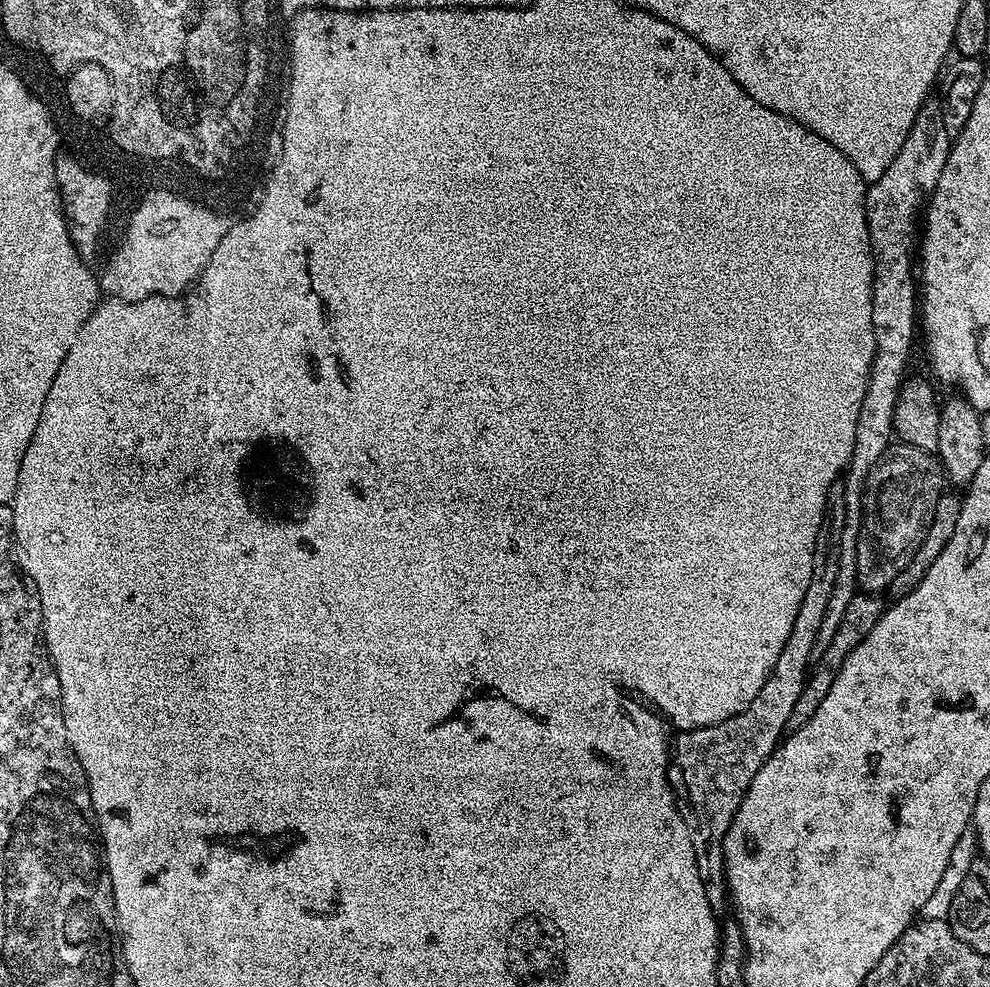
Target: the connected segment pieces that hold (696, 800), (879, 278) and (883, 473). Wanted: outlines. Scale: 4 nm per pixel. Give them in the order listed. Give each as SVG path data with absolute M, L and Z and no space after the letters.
M834 486L828 492L828 513L818 530L818 542L814 542L814 566L810 586L806 586L806 598L802 598L790 638L786 638L786 646L782 646L782 654L778 654L774 670L766 678L762 690L758 690L758 698L754 698L742 714L726 718L726 722L680 732L670 748L668 782L672 785L682 822L686 822L686 834L694 849L695 865L702 879L706 900L717 918L723 917L728 910L727 880L724 876L725 834L754 774L758 774L760 767L772 757L785 735L784 727L796 716L796 703L804 689L806 671L818 644L819 627L827 614L827 602L838 572L843 496L844 489L840 486Z
M929 98L904 135L904 141L895 149L896 157L873 184L871 181L867 185L864 217L868 223L872 329L878 358L913 359L912 339L918 336L918 284L914 279L914 237L918 232L916 211L919 208L921 211L926 197L936 187L949 147L950 137L944 131L940 105Z
M900 442L889 447L872 467L864 482L861 530L857 538L856 583L863 591L883 593L906 562L914 558L945 488L946 477L939 459L933 453L908 444Z

